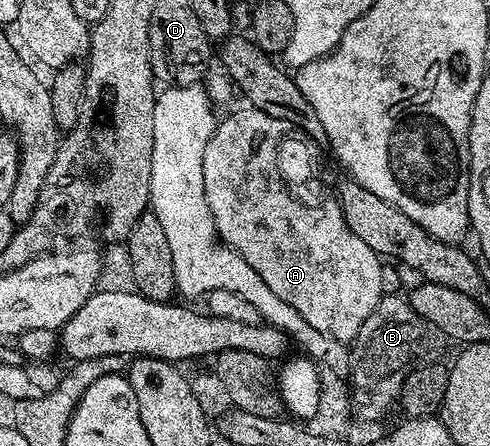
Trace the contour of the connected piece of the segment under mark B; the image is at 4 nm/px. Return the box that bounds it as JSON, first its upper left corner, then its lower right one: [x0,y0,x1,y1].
[349,295,445,421]

